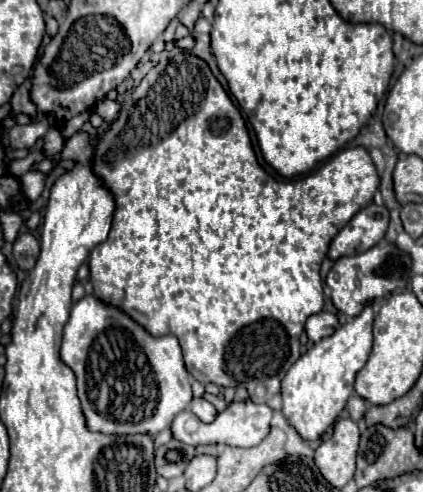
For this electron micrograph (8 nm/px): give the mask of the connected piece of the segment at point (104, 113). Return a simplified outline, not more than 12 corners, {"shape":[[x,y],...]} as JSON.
{"shape":[[108,98],[96,104],[94,112],[106,120],[116,118],[118,102]]}

